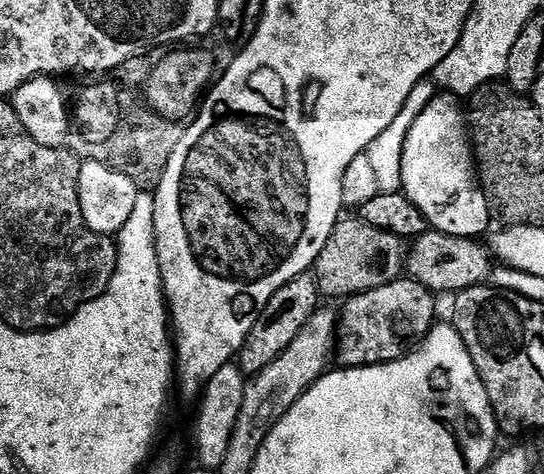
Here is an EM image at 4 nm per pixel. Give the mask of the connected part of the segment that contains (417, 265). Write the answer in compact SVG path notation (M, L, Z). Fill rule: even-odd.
M427 230L409 245L405 271L409 279L420 282L430 292L457 294L485 285L492 271L490 249L485 243L468 236L449 236L443 232Z

